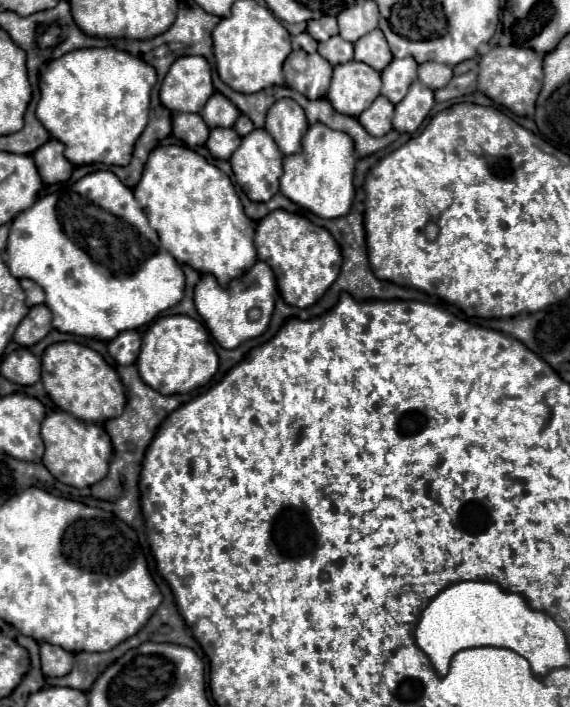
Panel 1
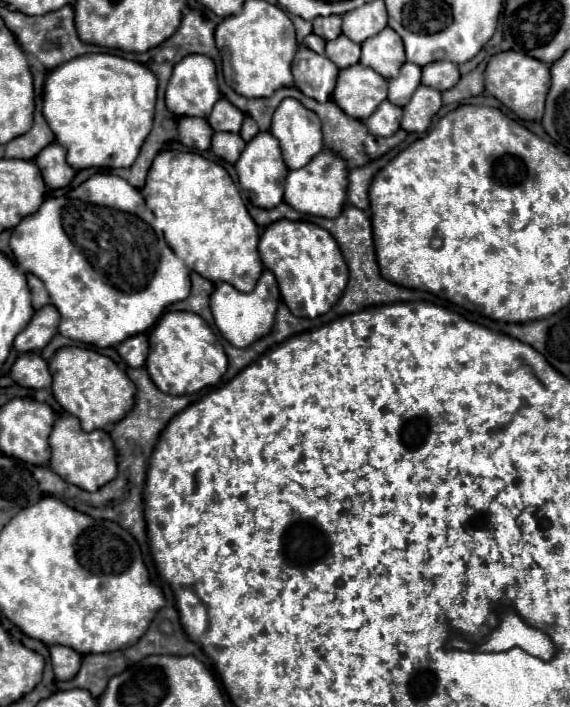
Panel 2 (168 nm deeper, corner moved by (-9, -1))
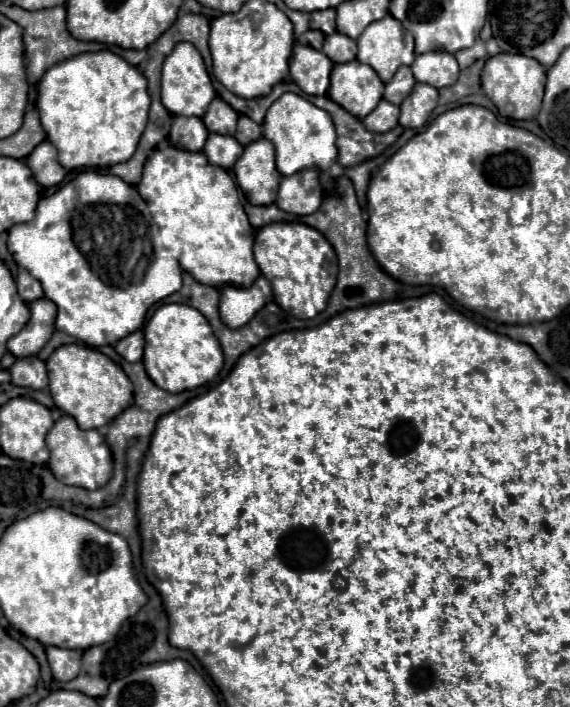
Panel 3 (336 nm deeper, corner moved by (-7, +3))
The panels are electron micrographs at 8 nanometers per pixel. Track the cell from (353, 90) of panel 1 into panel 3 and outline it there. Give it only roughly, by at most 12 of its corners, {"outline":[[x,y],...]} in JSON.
{"outline":[[333,66],[327,94],[363,120],[383,98],[371,66]]}

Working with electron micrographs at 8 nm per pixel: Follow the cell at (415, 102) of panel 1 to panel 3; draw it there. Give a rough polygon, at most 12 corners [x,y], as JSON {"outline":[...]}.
{"outline":[[415,84],[399,124],[421,128],[437,106],[437,88]]}

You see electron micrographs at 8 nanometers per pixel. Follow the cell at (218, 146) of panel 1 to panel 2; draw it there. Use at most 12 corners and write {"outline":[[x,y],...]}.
{"outline":[[215,134],[213,154],[229,164],[245,142],[239,134]]}

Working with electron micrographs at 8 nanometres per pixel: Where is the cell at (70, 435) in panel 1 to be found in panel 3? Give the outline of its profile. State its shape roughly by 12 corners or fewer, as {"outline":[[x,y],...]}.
{"outline":[[61,416],[47,434],[49,470],[95,490],[113,474],[97,430]]}

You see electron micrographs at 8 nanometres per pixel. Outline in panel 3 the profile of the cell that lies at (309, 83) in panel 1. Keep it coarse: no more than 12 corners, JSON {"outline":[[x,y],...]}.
{"outline":[[293,46],[291,78],[305,94],[327,94],[333,62]]}

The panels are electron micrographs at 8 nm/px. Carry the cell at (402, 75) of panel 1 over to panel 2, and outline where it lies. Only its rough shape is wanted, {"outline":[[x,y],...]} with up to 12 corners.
{"outline":[[405,62],[389,80],[389,102],[405,106],[421,84],[421,68]]}

